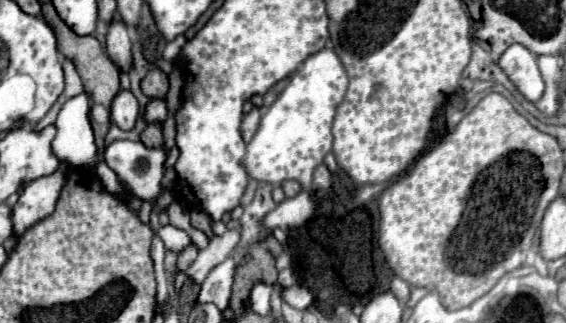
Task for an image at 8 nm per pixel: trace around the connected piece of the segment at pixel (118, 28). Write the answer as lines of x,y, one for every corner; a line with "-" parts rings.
114,18
110,22
108,36
106,36
106,52
122,70
130,68
130,64
132,64
132,40
130,40
128,26
120,18

